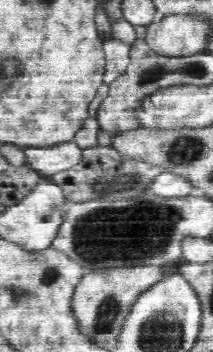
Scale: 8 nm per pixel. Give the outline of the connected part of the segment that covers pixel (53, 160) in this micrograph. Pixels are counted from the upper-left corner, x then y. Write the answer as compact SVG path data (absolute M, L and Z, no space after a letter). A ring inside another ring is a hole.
M74 140L50 147L34 146L24 148L24 150L27 155L27 164L44 177L72 169L82 161L83 148Z

